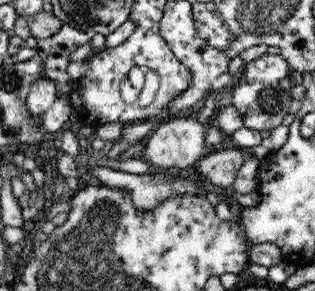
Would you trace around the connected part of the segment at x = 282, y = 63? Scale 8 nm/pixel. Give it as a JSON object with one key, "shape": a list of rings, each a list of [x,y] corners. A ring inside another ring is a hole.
{"shape":[[[264,53],[246,65],[246,78],[258,82],[279,82],[288,77],[291,66],[281,54]]]}

